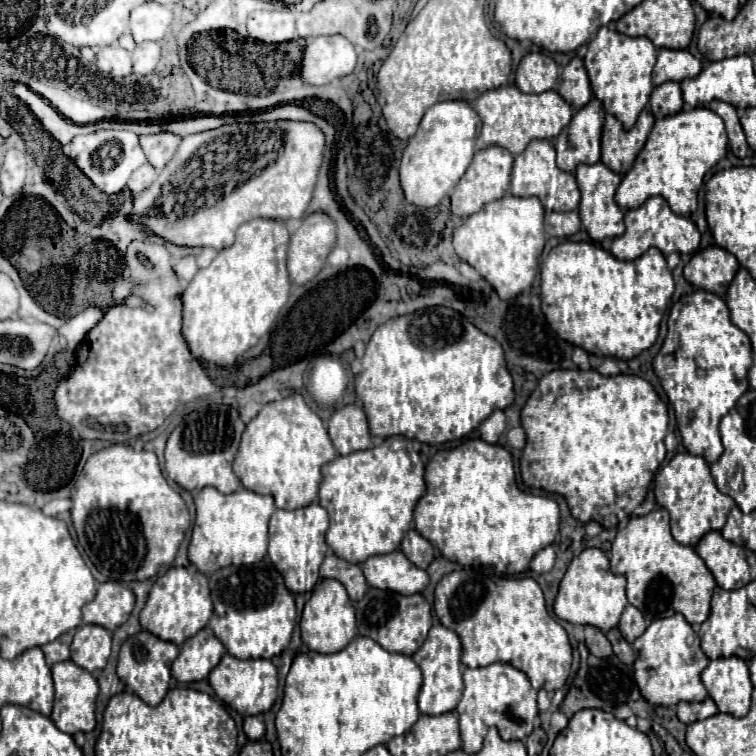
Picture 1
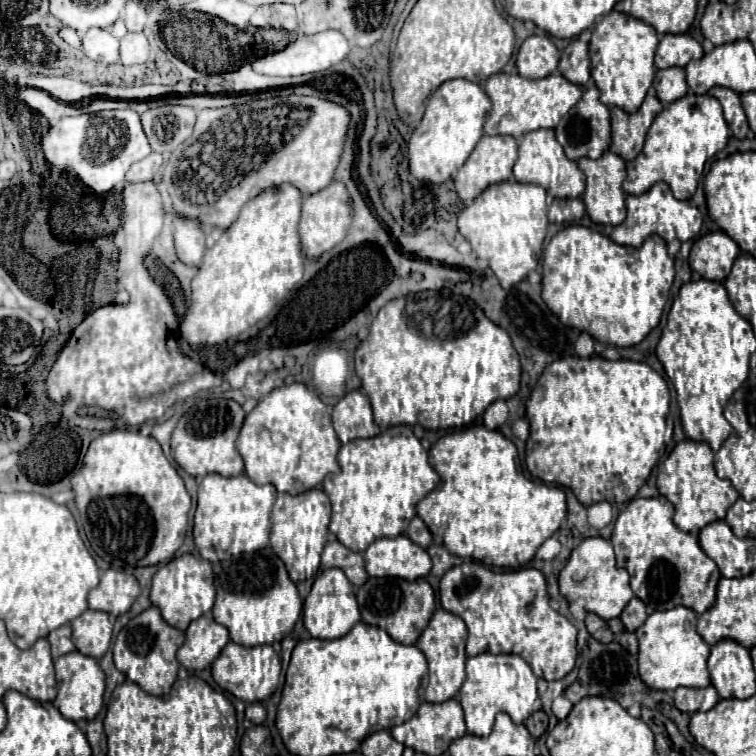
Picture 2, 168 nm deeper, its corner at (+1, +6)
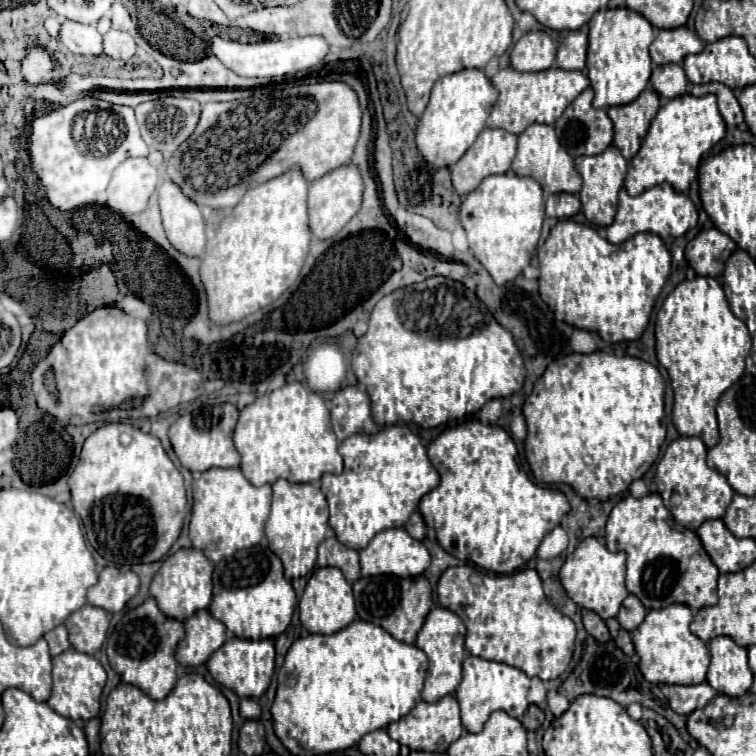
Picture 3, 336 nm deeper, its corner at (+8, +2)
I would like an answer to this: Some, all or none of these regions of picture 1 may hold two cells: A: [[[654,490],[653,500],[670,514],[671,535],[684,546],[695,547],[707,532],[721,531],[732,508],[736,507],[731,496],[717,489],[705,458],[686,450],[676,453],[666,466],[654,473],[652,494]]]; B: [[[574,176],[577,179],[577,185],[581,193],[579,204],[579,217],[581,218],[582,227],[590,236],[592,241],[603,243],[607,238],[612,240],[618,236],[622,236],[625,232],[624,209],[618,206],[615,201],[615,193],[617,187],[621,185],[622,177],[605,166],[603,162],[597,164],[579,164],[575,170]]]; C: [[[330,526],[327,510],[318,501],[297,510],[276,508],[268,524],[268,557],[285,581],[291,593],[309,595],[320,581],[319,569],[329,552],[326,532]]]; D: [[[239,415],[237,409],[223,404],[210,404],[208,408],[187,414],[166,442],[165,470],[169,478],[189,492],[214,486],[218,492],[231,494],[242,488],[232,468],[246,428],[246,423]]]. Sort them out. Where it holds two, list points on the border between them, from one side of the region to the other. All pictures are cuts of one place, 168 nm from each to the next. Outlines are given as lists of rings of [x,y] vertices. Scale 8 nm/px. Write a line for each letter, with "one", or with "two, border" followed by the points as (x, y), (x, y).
A: one
B: one
C: one
D: one

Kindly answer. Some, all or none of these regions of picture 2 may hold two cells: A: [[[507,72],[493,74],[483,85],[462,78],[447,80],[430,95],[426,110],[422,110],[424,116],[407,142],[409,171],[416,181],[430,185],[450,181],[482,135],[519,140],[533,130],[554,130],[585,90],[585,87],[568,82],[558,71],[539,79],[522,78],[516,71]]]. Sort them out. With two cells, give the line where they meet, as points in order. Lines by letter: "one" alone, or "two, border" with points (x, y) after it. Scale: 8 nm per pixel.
A: two, border (483, 85), (483, 90), (490, 103), (489, 111), (482, 126), (484, 134)

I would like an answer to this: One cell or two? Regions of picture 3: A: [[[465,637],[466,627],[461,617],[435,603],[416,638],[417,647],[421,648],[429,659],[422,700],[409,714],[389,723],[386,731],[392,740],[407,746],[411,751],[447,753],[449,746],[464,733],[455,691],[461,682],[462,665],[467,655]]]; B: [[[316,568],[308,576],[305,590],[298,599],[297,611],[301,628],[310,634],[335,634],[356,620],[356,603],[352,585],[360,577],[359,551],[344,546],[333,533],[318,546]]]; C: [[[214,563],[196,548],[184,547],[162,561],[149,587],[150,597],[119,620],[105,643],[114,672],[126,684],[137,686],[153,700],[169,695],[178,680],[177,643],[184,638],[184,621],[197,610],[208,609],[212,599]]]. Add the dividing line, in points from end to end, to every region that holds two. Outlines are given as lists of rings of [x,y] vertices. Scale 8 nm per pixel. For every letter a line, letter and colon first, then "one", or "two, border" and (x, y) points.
A: two, border (454, 696), (452, 694), (443, 695), (431, 702), (424, 701), (422, 698)
B: two, border (317, 566), (335, 566), (351, 585)
C: two, border (150, 597), (156, 601), (156, 604), (164, 613), (183, 621)

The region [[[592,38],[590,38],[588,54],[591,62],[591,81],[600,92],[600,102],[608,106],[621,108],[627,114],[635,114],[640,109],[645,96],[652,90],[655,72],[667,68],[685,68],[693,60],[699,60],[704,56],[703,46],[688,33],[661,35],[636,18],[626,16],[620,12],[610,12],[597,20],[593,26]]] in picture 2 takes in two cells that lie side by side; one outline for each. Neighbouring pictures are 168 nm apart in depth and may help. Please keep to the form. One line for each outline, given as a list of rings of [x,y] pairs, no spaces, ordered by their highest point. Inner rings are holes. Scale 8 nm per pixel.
[[[616,11],[597,20],[592,30],[588,54],[591,81],[600,92],[600,102],[608,106],[608,109],[617,107],[627,114],[635,114],[653,87],[657,71],[654,58],[659,34],[649,24]]]
[[[688,33],[661,35],[655,52],[654,66],[657,70],[685,68],[704,54],[703,46]]]

